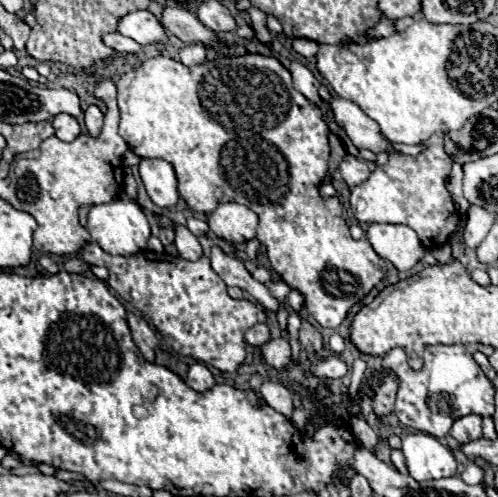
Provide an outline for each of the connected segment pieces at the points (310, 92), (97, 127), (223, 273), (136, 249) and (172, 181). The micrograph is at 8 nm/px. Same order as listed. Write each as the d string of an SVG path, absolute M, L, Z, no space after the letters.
M292 61L288 71L292 73L292 79L294 79L294 85L300 93L304 93L312 103L320 103L320 97L318 97L318 79L312 75L312 71L308 67L304 67L302 63L298 61Z
M90 105L90 107L84 111L84 115L86 115L88 133L90 133L92 137L98 137L100 131L102 131L104 114L96 107L96 105Z
M218 245L212 247L210 253L210 263L216 275L228 285L228 287L240 287L248 291L264 309L268 311L278 311L278 301L268 293L268 289L252 279L252 275L246 271L244 263L232 255L226 255Z
M120 193L114 201L94 205L88 213L88 231L92 239L112 255L134 255L146 249L146 241L150 237L150 225L148 219L136 199L130 199L126 193Z
M142 159L140 161L140 177L150 199L158 207L174 207L180 199L176 173L170 163L162 159Z

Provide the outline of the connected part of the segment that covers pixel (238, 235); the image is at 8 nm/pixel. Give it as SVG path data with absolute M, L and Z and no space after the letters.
M228 201L228 203L220 203L210 213L208 225L216 237L222 237L232 243L242 243L256 235L258 215L246 205Z

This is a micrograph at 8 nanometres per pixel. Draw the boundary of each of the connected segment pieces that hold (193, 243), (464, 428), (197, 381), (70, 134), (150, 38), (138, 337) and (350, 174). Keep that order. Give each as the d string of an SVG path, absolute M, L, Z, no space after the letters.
M174 223L174 231L176 231L176 249L180 253L182 259L188 259L188 261L196 261L202 257L202 247L198 243L198 239L180 223Z
M466 415L454 421L450 435L458 443L470 443L482 437L482 417L480 415Z
M194 363L190 365L190 371L188 371L188 377L184 379L188 387L192 387L194 391L202 393L202 391L208 391L214 387L214 377L212 373L208 371L208 367L204 363Z
M66 113L56 115L56 117L54 117L54 121L52 121L52 125L54 125L56 137L58 137L60 141L74 141L74 139L82 133L82 129L80 129L78 121L76 121L74 117L66 115Z
M132 11L118 21L120 35L126 35L140 45L148 45L154 41L166 41L166 31L160 21L150 11Z
M128 313L128 325L132 331L132 339L138 345L144 359L154 361L154 347L156 347L158 339L156 339L154 331L150 329L150 325L144 321L142 315L136 315L136 313Z
M346 155L340 163L340 173L342 173L342 179L346 181L346 185L354 187L354 185L360 185L368 179L370 167L364 161L360 161L352 155Z

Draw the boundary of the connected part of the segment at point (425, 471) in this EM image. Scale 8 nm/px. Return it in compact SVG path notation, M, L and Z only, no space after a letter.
M408 433L402 441L402 453L406 457L408 475L416 481L442 479L456 473L452 451L428 433Z

